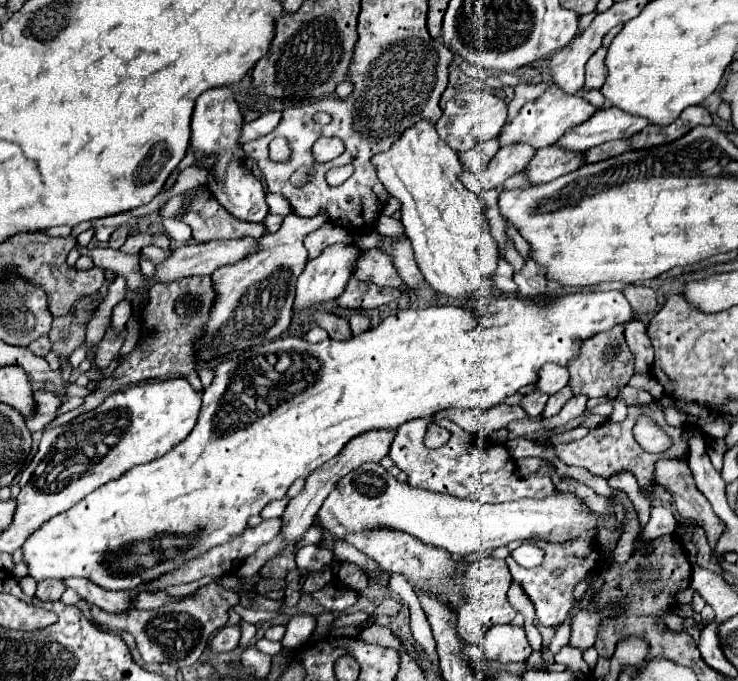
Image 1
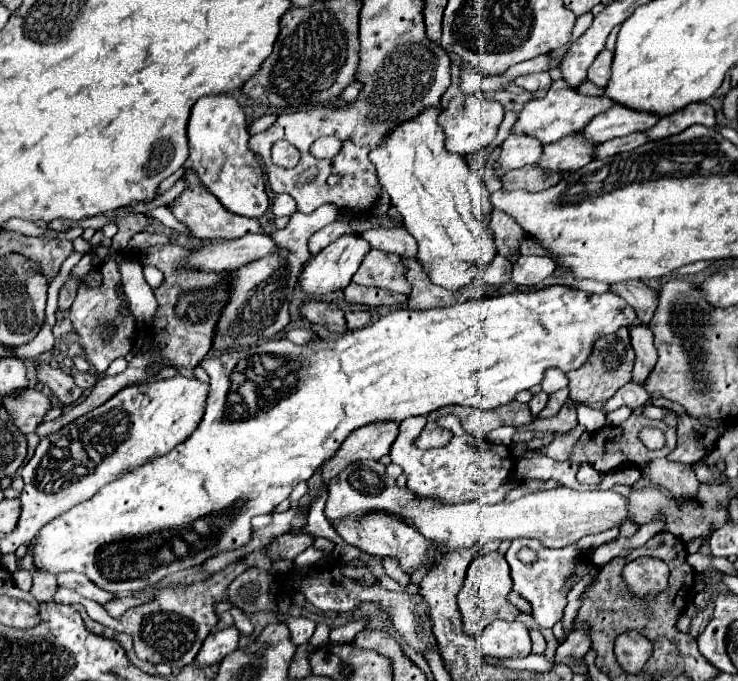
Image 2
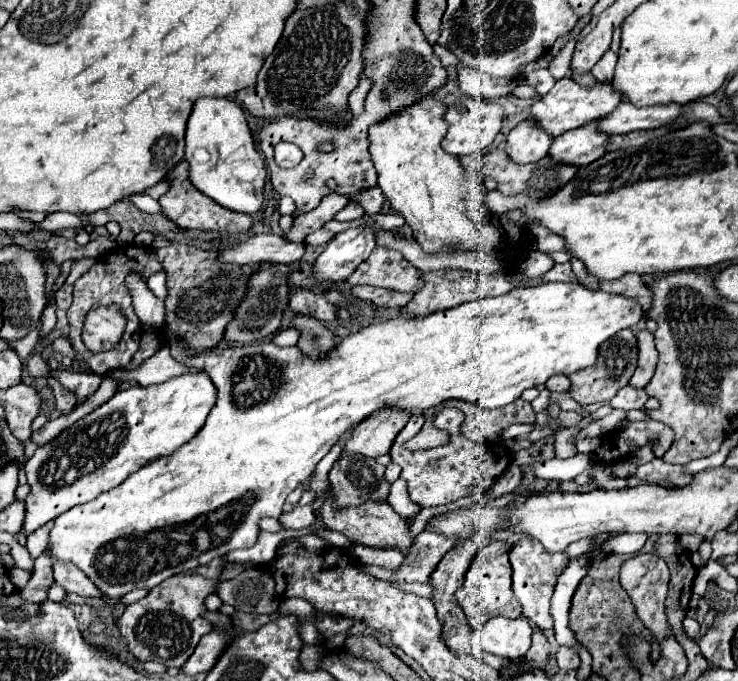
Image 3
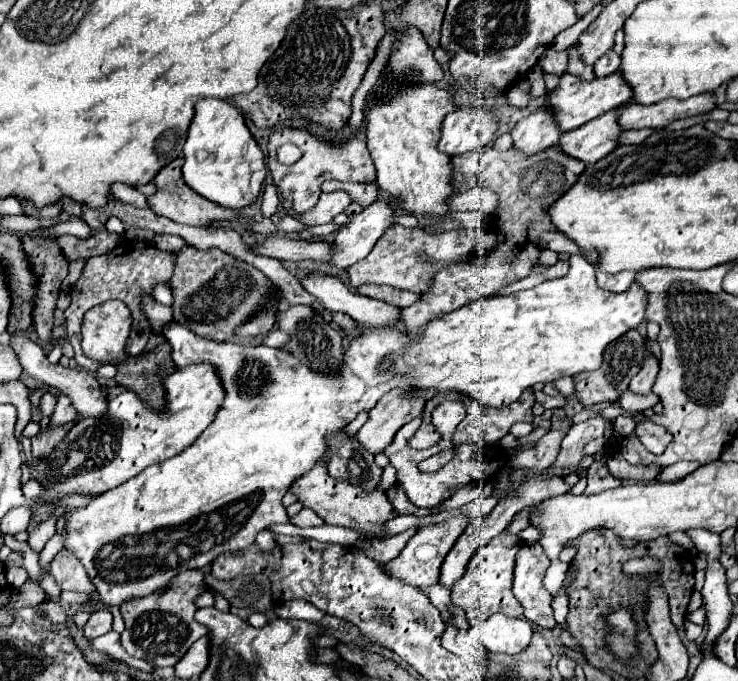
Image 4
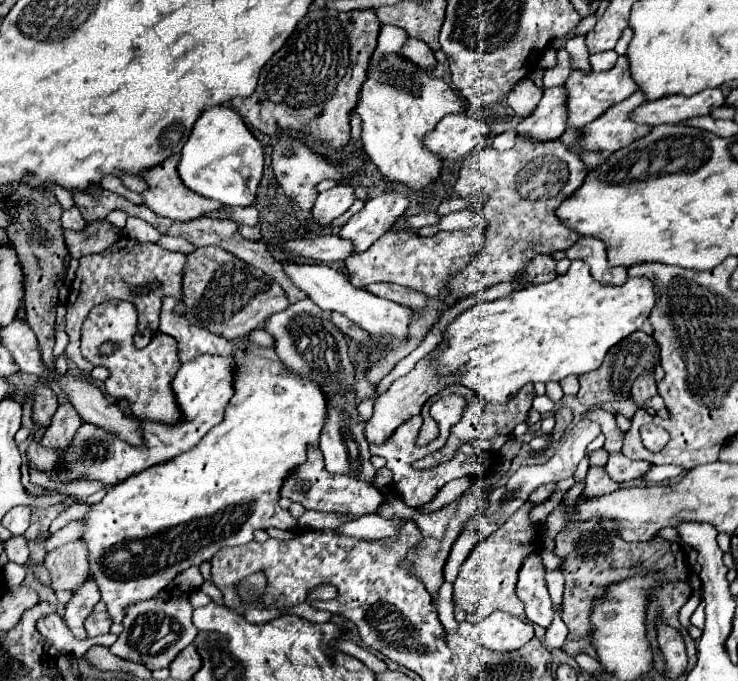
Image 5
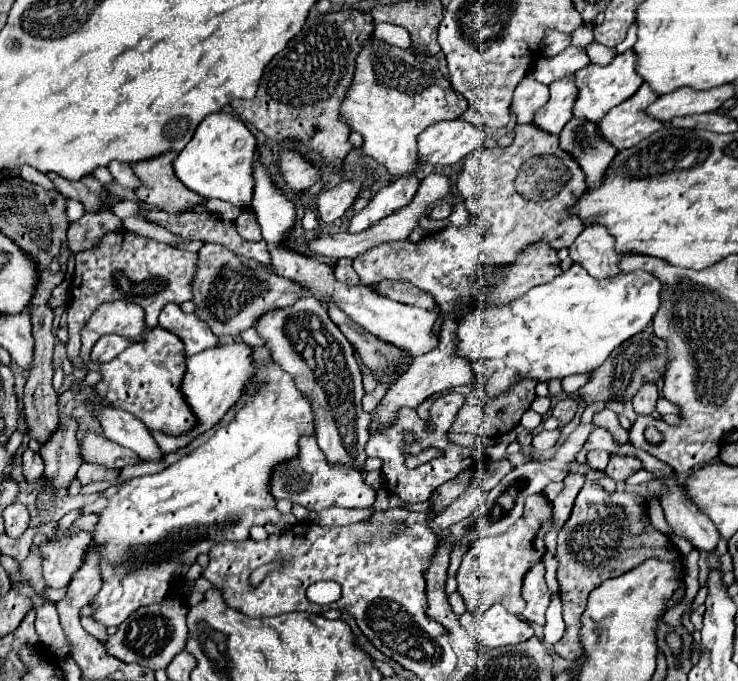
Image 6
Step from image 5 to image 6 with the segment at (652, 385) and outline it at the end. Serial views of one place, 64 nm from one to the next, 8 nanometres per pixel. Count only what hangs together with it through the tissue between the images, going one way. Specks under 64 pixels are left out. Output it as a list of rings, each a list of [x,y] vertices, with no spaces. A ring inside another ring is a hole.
[[[656,386],[640,388],[632,402],[634,402],[634,412],[636,412],[638,416],[650,416],[650,414],[656,410],[656,402],[658,402],[658,388],[656,388]]]

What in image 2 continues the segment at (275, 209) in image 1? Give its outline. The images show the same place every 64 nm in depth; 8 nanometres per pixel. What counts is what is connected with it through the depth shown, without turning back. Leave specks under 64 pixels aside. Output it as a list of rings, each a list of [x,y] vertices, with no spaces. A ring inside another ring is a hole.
[[[278,194],[278,196],[274,198],[272,212],[274,212],[276,216],[292,216],[292,214],[296,212],[296,202],[294,202],[290,196],[286,196],[286,194]]]

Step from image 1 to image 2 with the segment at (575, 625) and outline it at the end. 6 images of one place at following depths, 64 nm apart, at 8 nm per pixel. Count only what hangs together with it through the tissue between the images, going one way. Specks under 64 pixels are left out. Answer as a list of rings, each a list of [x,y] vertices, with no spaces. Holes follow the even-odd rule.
[[[574,626],[570,636],[558,646],[556,650],[556,664],[564,664],[568,658],[584,658],[584,654],[590,650],[590,638],[586,634],[586,626]]]

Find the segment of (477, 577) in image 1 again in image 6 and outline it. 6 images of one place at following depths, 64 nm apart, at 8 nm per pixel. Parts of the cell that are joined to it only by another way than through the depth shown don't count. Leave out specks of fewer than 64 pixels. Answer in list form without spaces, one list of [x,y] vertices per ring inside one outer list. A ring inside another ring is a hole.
[[[534,494],[526,498],[524,506],[524,518],[516,522],[516,526],[498,538],[480,538],[474,542],[458,568],[458,592],[462,594],[468,610],[474,616],[480,616],[480,612],[494,602],[500,602],[506,606],[510,614],[520,616],[526,608],[526,600],[522,596],[522,582],[528,570],[542,560],[546,548],[544,548],[544,536],[554,528],[552,520],[552,504],[544,494]]]

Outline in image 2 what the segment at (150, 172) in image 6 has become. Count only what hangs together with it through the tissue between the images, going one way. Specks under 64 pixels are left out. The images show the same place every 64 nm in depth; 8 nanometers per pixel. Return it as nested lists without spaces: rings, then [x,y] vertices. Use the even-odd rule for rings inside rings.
[[[188,168],[186,174],[184,174],[186,182],[188,182],[188,190],[182,192],[176,200],[172,200],[168,204],[170,212],[176,216],[178,222],[182,222],[184,226],[188,226],[188,230],[196,236],[196,238],[242,238],[250,232],[262,232],[260,228],[260,222],[254,220],[254,218],[246,218],[246,216],[238,216],[238,214],[232,214],[228,212],[220,202],[218,198],[214,198],[210,192],[206,192],[206,188],[202,188],[202,184],[198,184],[198,176],[194,176],[194,170]]]

